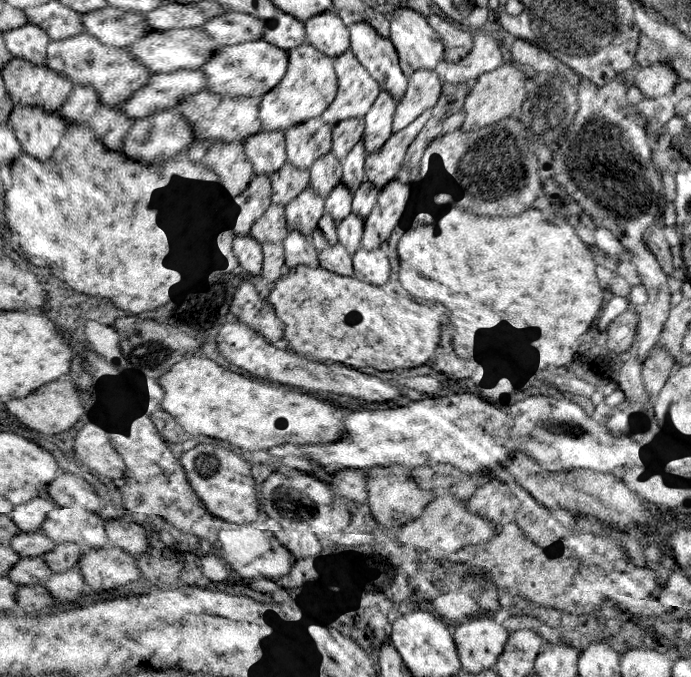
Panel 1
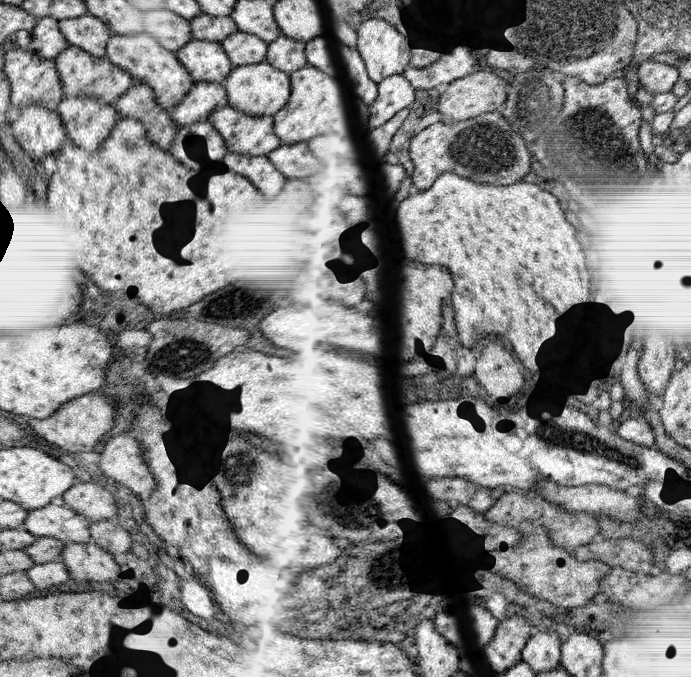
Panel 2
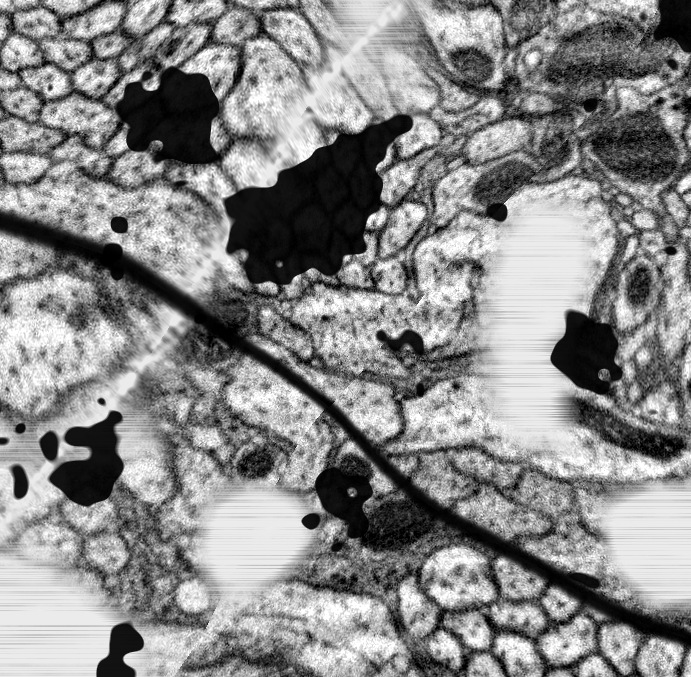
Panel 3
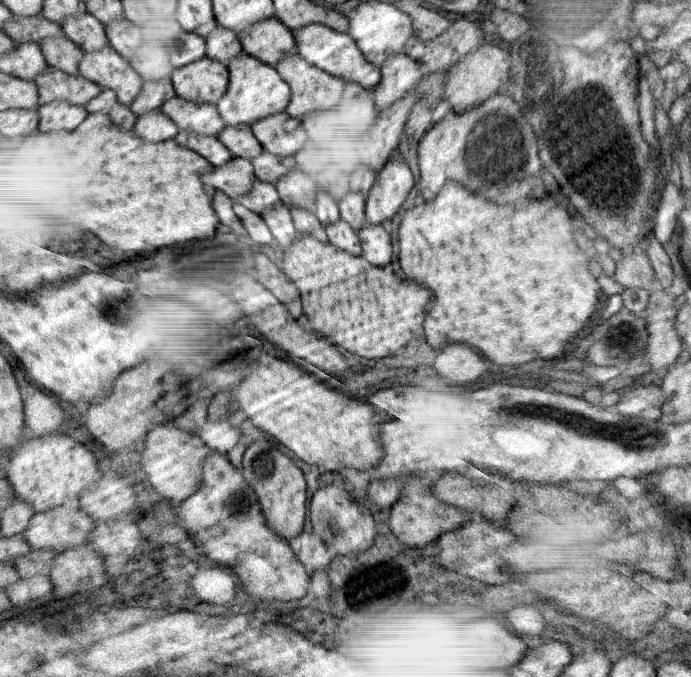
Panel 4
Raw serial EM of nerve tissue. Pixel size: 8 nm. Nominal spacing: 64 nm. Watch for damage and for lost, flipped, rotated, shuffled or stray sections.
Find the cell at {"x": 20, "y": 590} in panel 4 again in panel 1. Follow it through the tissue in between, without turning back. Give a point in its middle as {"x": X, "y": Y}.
{"x": 65, "y": 587}

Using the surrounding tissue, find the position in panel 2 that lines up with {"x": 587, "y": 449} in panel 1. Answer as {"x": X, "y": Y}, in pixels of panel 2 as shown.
{"x": 598, "y": 464}

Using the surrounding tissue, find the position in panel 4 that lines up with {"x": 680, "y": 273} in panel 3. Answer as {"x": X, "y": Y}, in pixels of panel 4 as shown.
{"x": 665, "y": 328}

